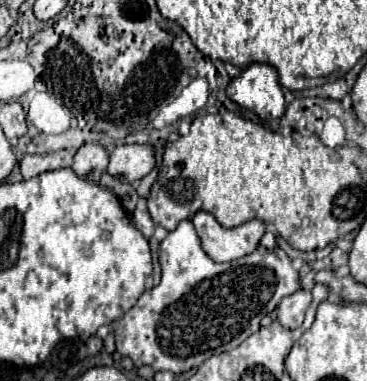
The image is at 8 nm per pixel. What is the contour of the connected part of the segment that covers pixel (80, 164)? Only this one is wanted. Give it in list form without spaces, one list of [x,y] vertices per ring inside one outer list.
[[[83,144],[77,150],[75,162],[71,168],[77,176],[83,176],[83,178],[89,178],[89,180],[99,183],[103,172],[107,170],[107,160],[109,160],[109,154],[103,146]]]

